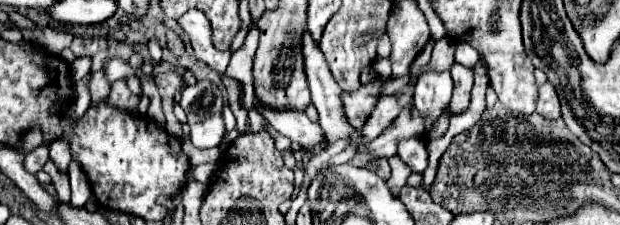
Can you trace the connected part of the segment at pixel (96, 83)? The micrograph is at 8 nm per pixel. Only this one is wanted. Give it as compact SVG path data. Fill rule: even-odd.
M104 70L92 74L92 80L90 80L90 94L92 94L92 102L104 100L104 98L110 94L110 82L108 82Z

